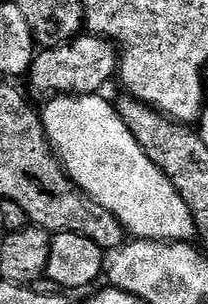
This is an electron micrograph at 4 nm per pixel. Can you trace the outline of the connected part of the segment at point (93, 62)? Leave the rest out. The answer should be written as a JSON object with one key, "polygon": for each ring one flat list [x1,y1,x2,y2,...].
{"polygon":[[91,36,90,41,65,41,51,49,43,48,30,64,28,82,38,93,45,95,73,95,85,97,103,92,106,81,115,80,118,72,119,52,113,41]]}

